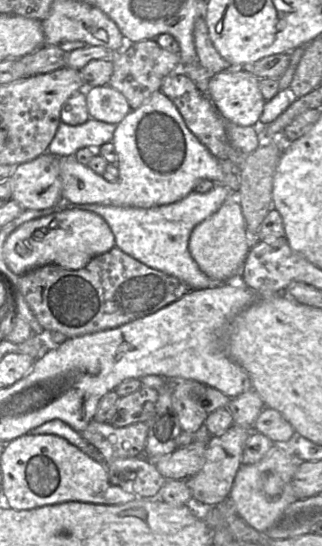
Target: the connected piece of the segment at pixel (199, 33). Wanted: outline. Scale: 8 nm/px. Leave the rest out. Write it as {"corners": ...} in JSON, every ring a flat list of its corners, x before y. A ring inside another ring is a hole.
{"corners":[[204,17,194,25,194,44,198,63,210,74,218,74,231,69,230,64,217,52,209,37]]}

